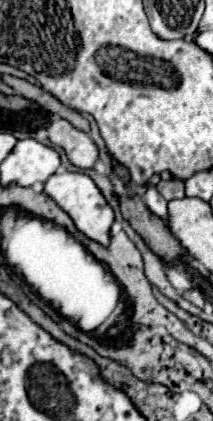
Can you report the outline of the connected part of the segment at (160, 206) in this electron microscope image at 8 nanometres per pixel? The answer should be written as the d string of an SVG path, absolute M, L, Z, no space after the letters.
M148 188L148 192L144 194L144 202L150 208L152 214L156 214L162 220L168 220L168 200L164 200L156 188Z

